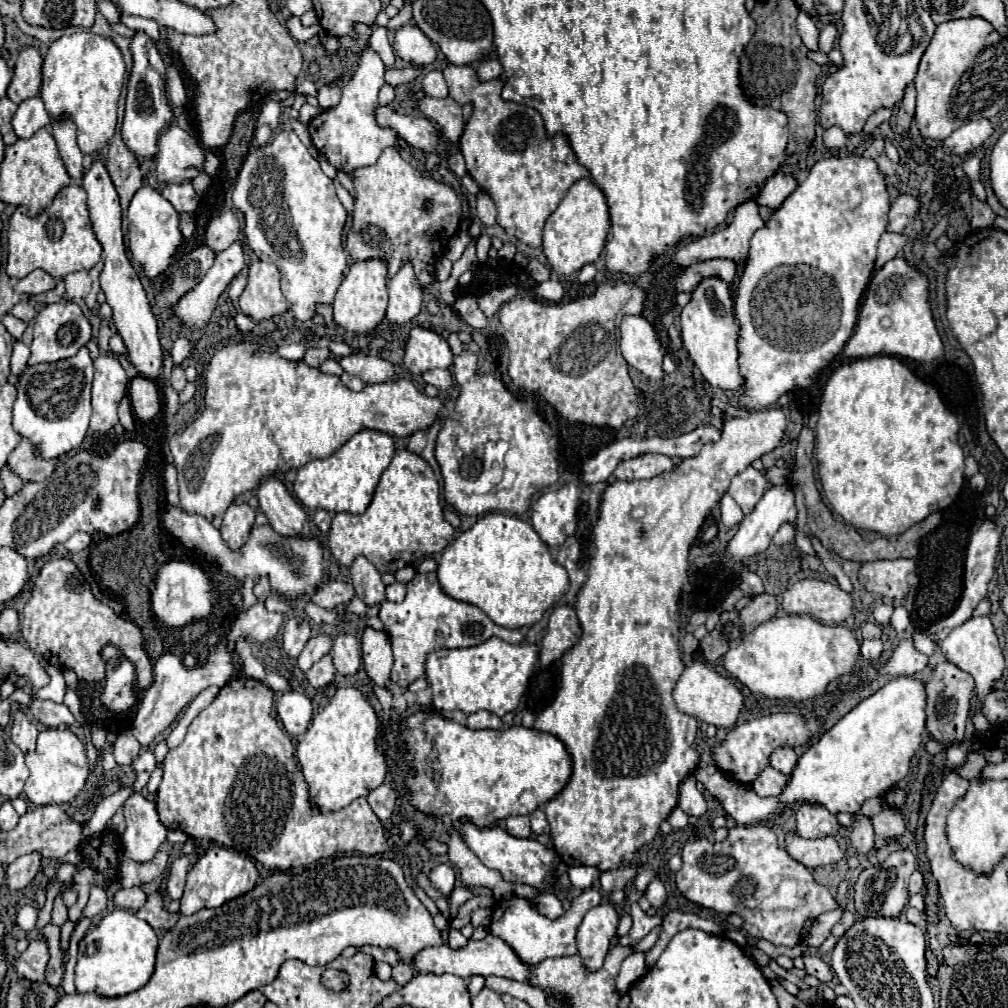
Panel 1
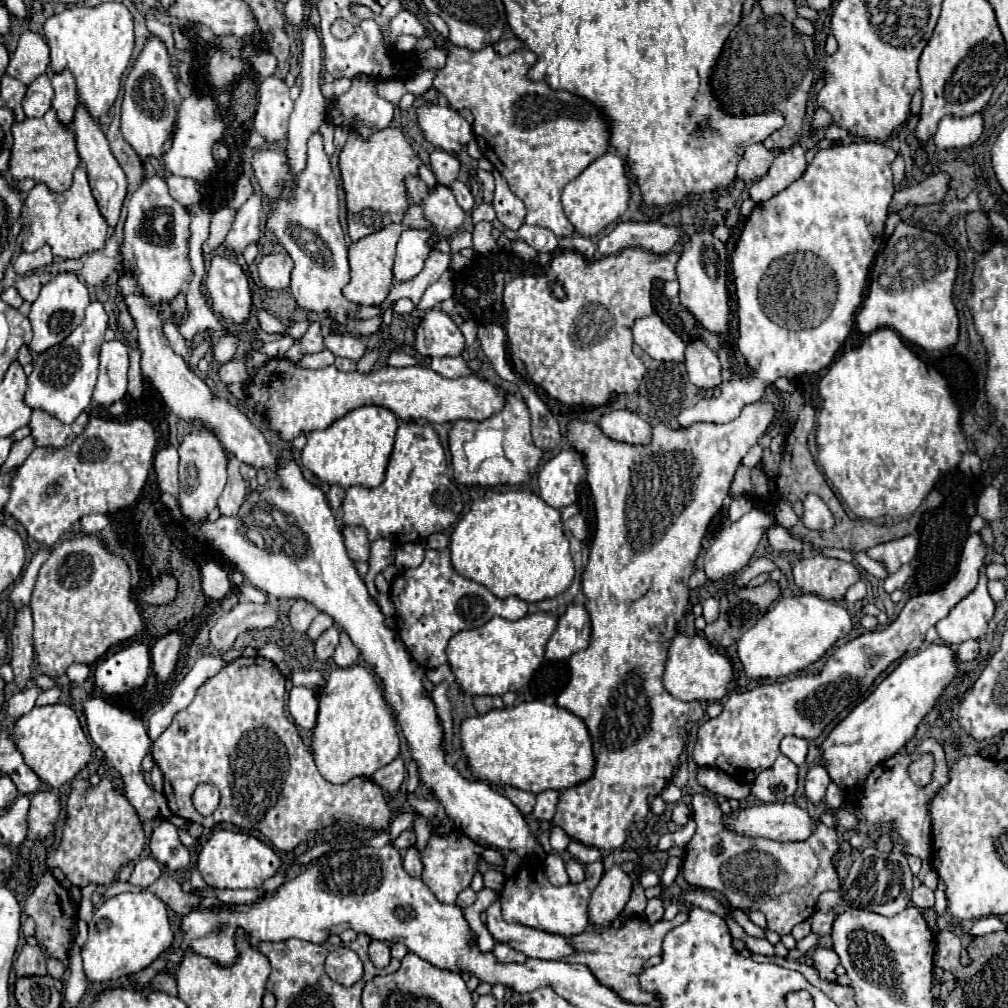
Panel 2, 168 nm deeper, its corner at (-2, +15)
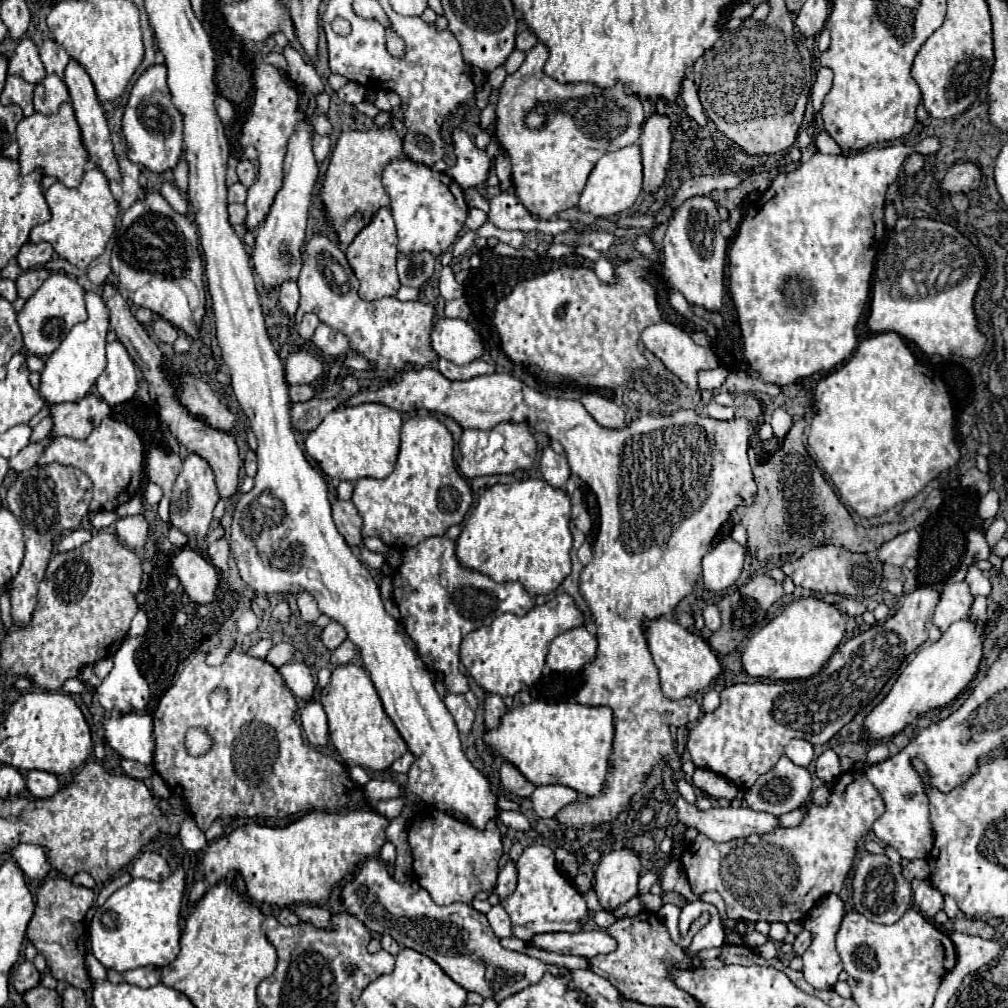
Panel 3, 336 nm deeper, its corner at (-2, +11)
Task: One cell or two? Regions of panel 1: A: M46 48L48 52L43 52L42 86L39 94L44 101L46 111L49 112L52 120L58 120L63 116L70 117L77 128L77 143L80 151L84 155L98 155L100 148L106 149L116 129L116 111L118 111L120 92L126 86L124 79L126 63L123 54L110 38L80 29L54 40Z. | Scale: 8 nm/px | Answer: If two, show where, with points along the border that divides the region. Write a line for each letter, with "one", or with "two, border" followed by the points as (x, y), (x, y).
A: one

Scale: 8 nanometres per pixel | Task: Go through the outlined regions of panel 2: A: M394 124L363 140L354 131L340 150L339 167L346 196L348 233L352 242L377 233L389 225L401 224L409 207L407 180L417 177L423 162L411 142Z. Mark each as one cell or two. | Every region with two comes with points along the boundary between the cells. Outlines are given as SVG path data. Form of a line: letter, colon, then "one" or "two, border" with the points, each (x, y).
A: one

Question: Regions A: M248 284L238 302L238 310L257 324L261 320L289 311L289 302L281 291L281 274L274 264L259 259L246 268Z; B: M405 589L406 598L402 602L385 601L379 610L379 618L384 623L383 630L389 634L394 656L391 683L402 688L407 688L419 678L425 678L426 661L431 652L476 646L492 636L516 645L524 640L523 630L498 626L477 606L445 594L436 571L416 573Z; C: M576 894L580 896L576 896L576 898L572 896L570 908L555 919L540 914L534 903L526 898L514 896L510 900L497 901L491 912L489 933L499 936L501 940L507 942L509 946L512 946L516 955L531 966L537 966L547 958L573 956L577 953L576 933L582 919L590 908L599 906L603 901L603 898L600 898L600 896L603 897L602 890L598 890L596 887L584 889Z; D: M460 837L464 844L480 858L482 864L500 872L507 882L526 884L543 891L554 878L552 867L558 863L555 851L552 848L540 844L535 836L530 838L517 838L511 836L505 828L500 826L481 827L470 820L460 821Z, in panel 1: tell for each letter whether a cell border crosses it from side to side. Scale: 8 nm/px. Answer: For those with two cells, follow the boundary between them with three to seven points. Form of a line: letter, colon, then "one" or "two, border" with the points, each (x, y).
A: one
B: one
C: one
D: one

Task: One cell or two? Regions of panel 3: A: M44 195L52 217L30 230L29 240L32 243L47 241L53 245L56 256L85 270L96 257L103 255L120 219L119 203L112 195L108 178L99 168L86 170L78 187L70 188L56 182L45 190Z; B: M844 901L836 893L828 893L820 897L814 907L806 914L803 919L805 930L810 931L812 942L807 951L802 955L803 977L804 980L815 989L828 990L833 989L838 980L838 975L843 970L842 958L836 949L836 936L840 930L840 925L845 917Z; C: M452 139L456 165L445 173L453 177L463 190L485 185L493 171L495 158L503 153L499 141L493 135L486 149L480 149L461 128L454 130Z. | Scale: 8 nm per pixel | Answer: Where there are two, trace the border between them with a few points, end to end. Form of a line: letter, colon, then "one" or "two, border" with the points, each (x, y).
A: one
B: one
C: one

